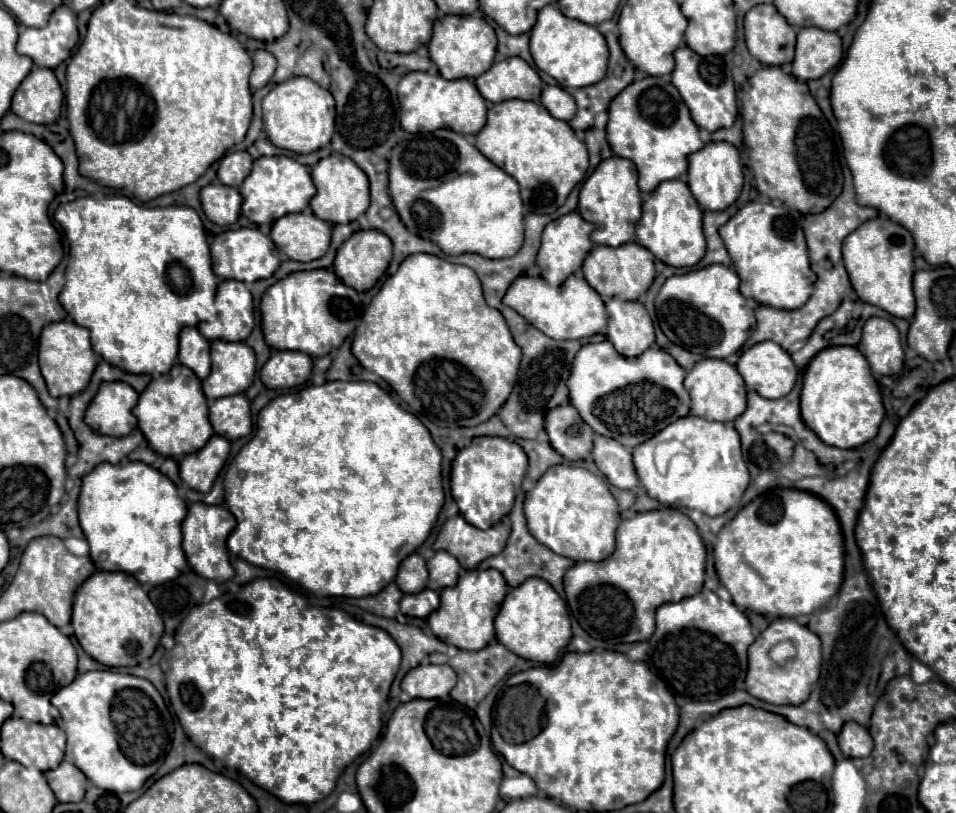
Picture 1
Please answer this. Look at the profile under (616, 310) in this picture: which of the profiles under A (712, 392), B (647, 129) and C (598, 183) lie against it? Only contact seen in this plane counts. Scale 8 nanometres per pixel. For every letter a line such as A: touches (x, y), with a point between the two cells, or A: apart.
A: apart
B: apart
C: apart

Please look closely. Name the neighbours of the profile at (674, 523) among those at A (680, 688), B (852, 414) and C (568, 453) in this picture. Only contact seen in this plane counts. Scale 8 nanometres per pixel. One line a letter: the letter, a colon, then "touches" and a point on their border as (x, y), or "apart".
A: touches (666, 602)
B: apart
C: apart

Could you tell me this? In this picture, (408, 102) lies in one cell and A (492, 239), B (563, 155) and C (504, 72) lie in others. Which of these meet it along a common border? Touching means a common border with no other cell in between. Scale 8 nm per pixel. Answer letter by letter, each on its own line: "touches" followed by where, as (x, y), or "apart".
A: touches (436, 130)
B: touches (486, 120)
C: touches (479, 92)

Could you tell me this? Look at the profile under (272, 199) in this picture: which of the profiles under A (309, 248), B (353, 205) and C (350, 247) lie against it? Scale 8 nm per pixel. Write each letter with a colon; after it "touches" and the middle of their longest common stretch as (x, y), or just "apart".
A: touches (287, 214)
B: touches (315, 188)
C: apart

